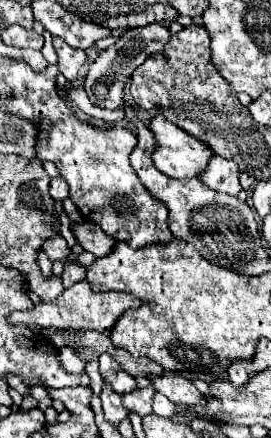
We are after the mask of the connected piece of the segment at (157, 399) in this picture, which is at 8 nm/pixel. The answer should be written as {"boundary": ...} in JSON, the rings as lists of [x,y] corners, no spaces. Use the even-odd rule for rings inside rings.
{"boundary":[[[156,394],[154,396],[154,414],[162,416],[162,418],[164,416],[166,418],[174,418],[174,416],[180,416],[180,412],[182,412],[182,408],[172,404],[164,394]]]}

